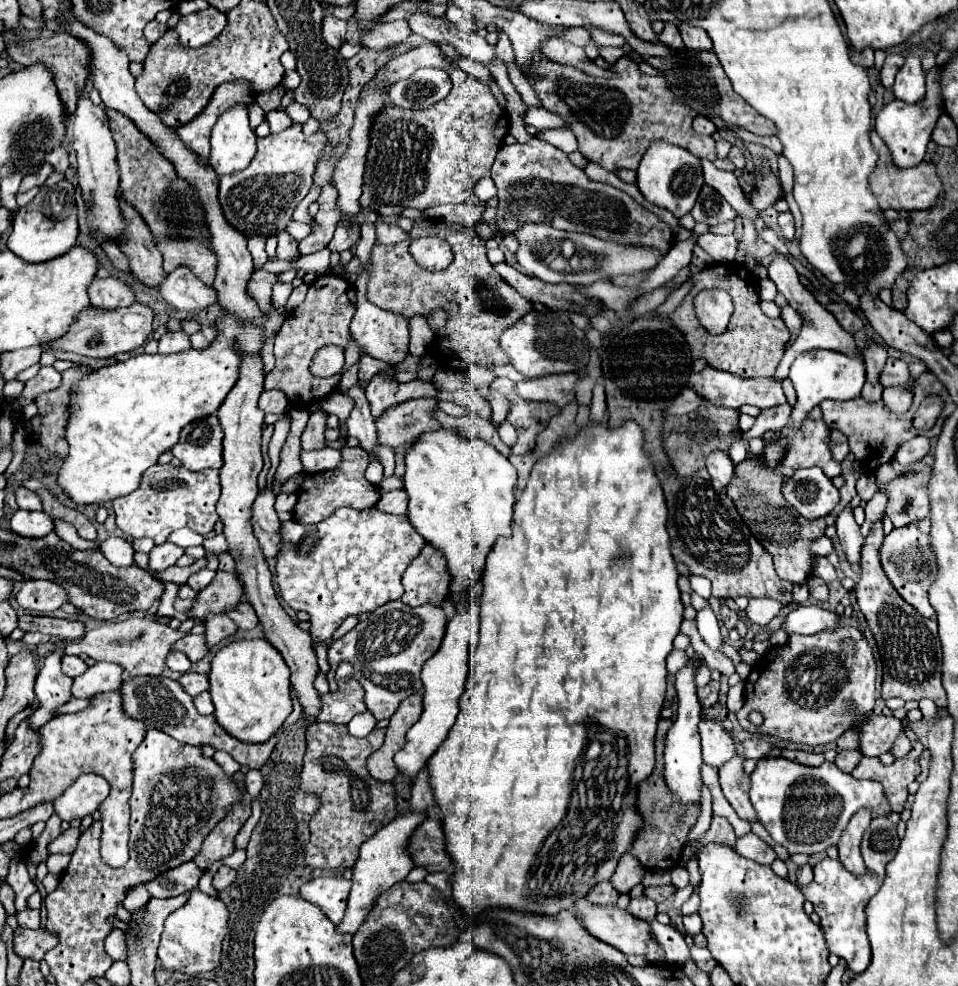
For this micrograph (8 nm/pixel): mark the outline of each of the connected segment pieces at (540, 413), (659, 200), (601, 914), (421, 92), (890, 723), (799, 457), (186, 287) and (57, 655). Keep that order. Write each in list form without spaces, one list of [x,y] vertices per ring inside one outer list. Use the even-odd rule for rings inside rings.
[[[495,379],[491,383],[495,391],[499,391],[509,401],[509,413],[507,421],[517,429],[517,443],[511,447],[515,455],[523,455],[525,451],[531,451],[535,447],[537,435],[547,427],[553,415],[557,415],[561,409],[553,403],[541,403],[541,401],[529,401],[523,399],[517,391],[513,381],[509,379]]]
[[[653,143],[639,163],[637,187],[649,203],[671,211],[675,217],[683,217],[693,209],[699,191],[703,187],[699,159],[689,151],[685,151],[683,147],[669,145],[669,143]]]
[[[579,899],[575,903],[575,909],[581,915],[581,921],[589,929],[589,933],[593,933],[597,939],[613,945],[615,949],[619,949],[625,955],[641,955],[641,957],[645,957],[653,965],[667,963],[665,955],[663,955],[663,949],[655,943],[655,939],[651,935],[651,925],[647,921],[633,919],[627,911],[617,909],[617,907],[593,907],[587,899]]]
[[[419,69],[409,79],[397,81],[389,95],[403,109],[427,109],[445,99],[451,91],[451,79],[441,69]]]
[[[871,717],[869,721],[859,721],[855,727],[859,727],[861,729],[861,753],[865,755],[865,757],[879,757],[879,755],[883,755],[883,753],[887,753],[891,747],[893,747],[893,743],[895,743],[895,739],[899,737],[899,733],[901,733],[901,727],[903,723],[899,721],[899,719],[895,719],[895,717]]]
[[[805,419],[799,429],[787,425],[779,433],[789,439],[789,447],[783,453],[779,467],[783,477],[793,475],[793,471],[801,467],[821,467],[829,479],[842,472],[841,463],[831,457],[829,427],[825,427],[825,421]]]
[[[179,267],[169,273],[165,283],[157,287],[157,291],[171,307],[179,311],[205,309],[217,301],[217,293],[213,291],[213,287],[201,283],[187,267]]]
[[[53,651],[43,659],[43,665],[35,679],[35,695],[39,709],[29,717],[29,729],[39,729],[43,723],[55,717],[55,709],[69,701],[73,679],[61,671],[63,651]]]

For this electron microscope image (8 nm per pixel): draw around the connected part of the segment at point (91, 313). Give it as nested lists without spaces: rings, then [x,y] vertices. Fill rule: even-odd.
[[[133,303],[123,309],[97,309],[97,307],[87,307],[83,309],[75,323],[69,327],[65,335],[59,339],[51,341],[47,347],[55,351],[71,351],[77,355],[101,359],[101,357],[115,357],[119,353],[129,353],[135,351],[145,343],[149,333],[153,331],[153,311],[141,303]]]

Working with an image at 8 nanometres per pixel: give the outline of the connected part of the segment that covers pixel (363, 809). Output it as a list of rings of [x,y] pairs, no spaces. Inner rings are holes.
[[[315,721],[307,727],[307,755],[299,787],[321,797],[321,807],[309,823],[311,843],[305,849],[307,865],[329,871],[351,869],[359,857],[361,843],[397,815],[393,785],[375,781],[365,767],[365,759],[381,747],[383,739],[385,729],[379,727],[363,739],[349,735],[345,725]]]

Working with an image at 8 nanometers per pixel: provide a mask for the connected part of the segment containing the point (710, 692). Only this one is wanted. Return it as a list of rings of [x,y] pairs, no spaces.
[[[711,681],[707,687],[699,687],[697,695],[699,695],[699,701],[701,701],[703,709],[713,707],[717,703],[717,693],[719,693],[719,683],[717,681]]]

